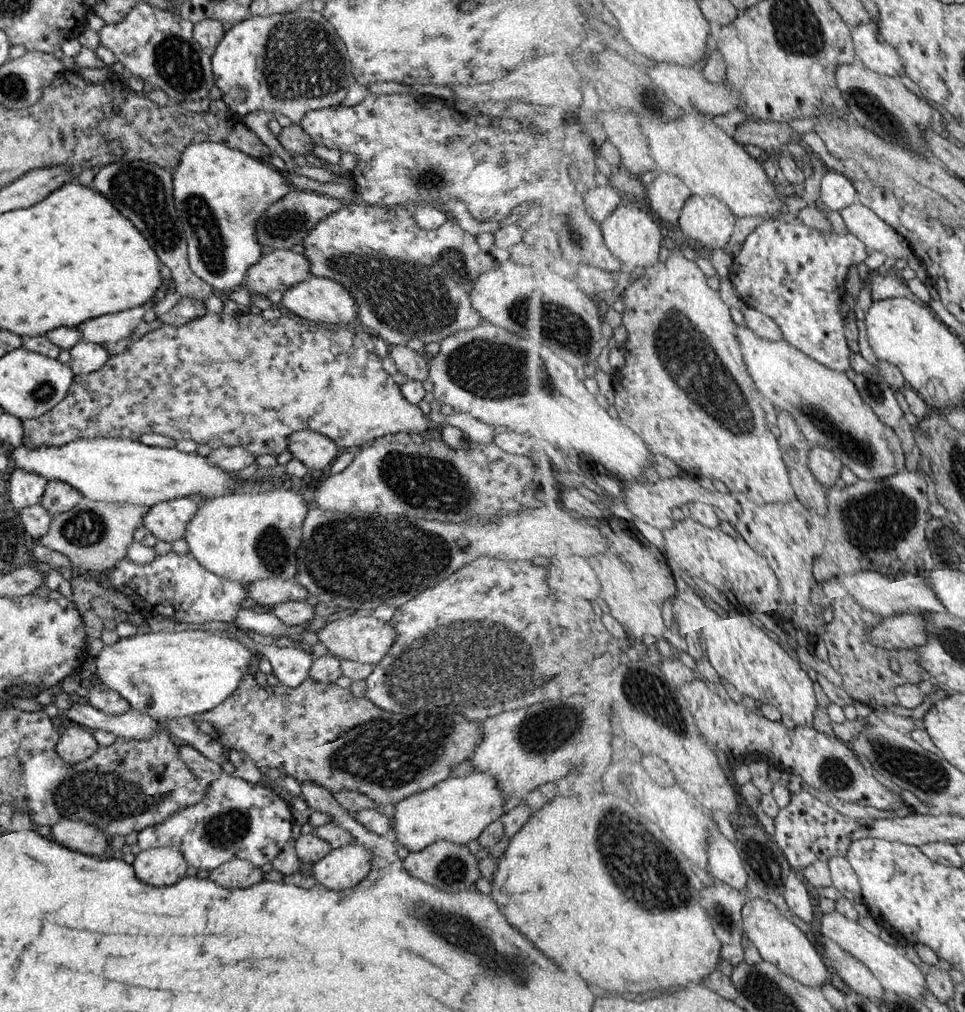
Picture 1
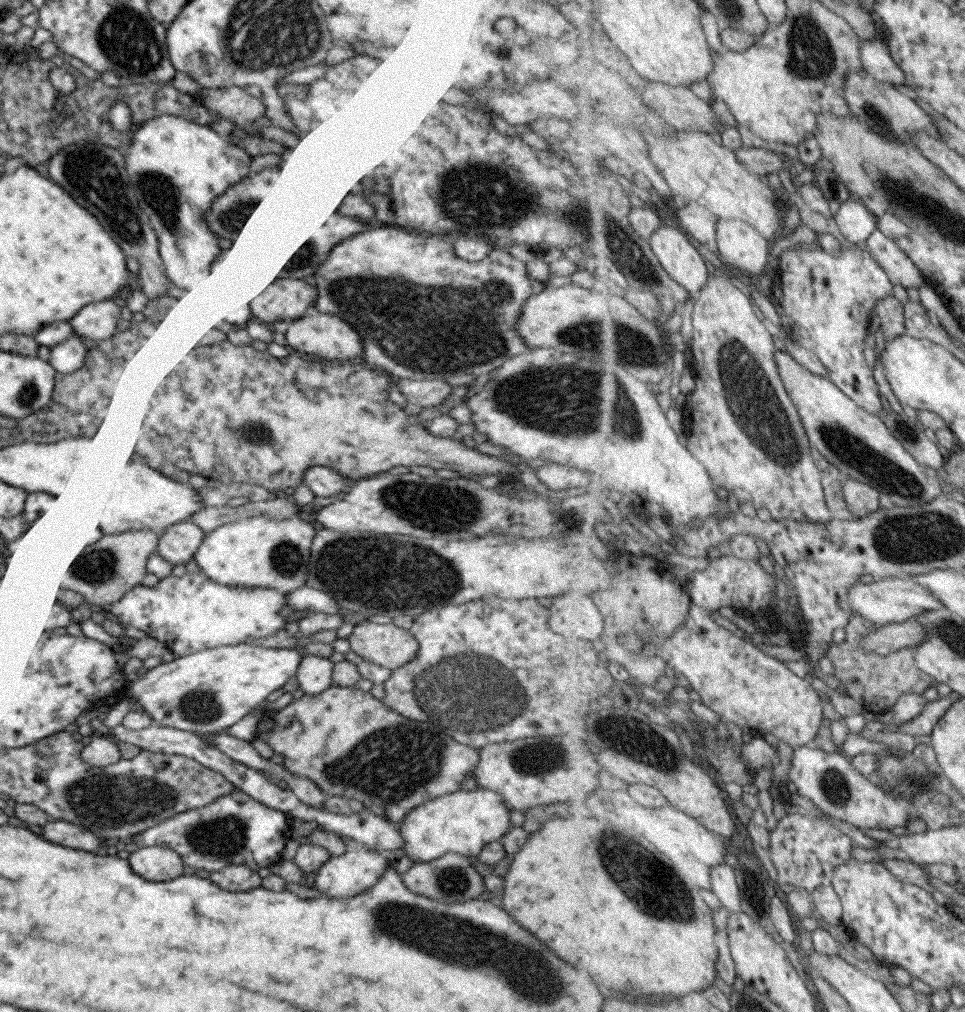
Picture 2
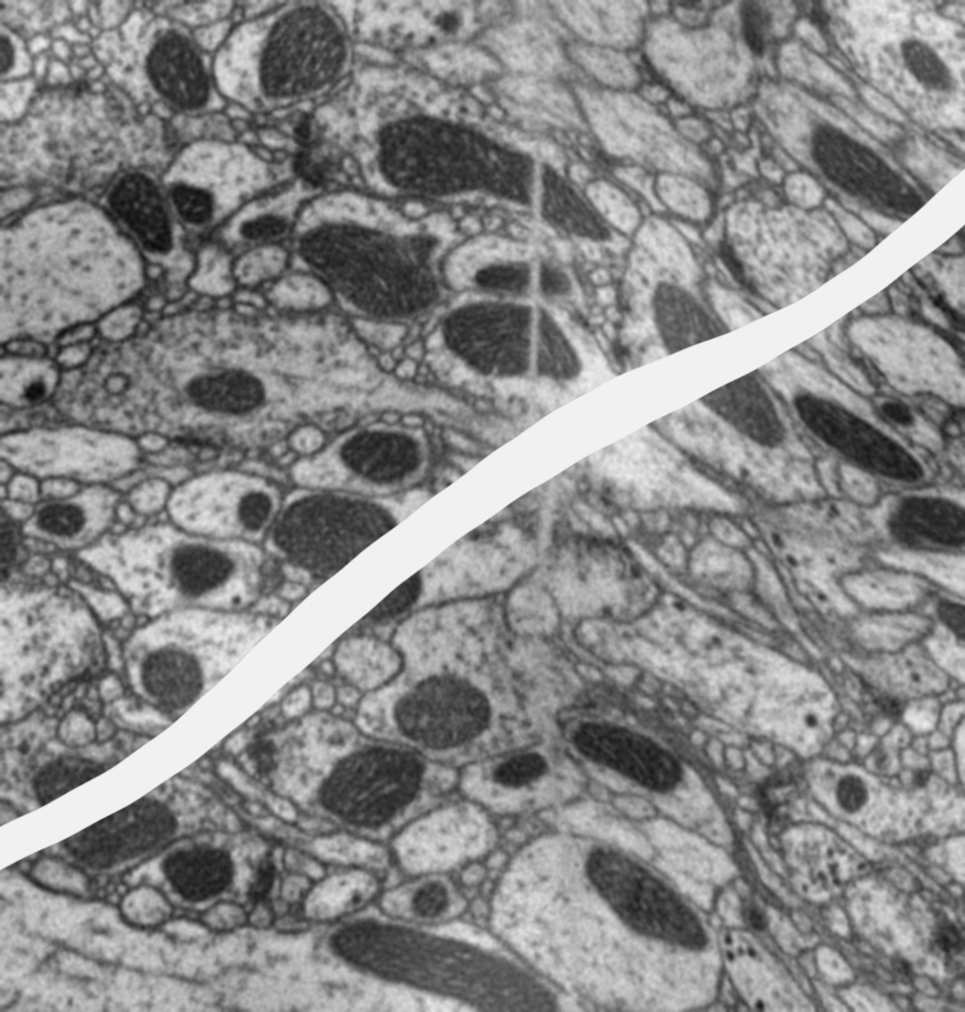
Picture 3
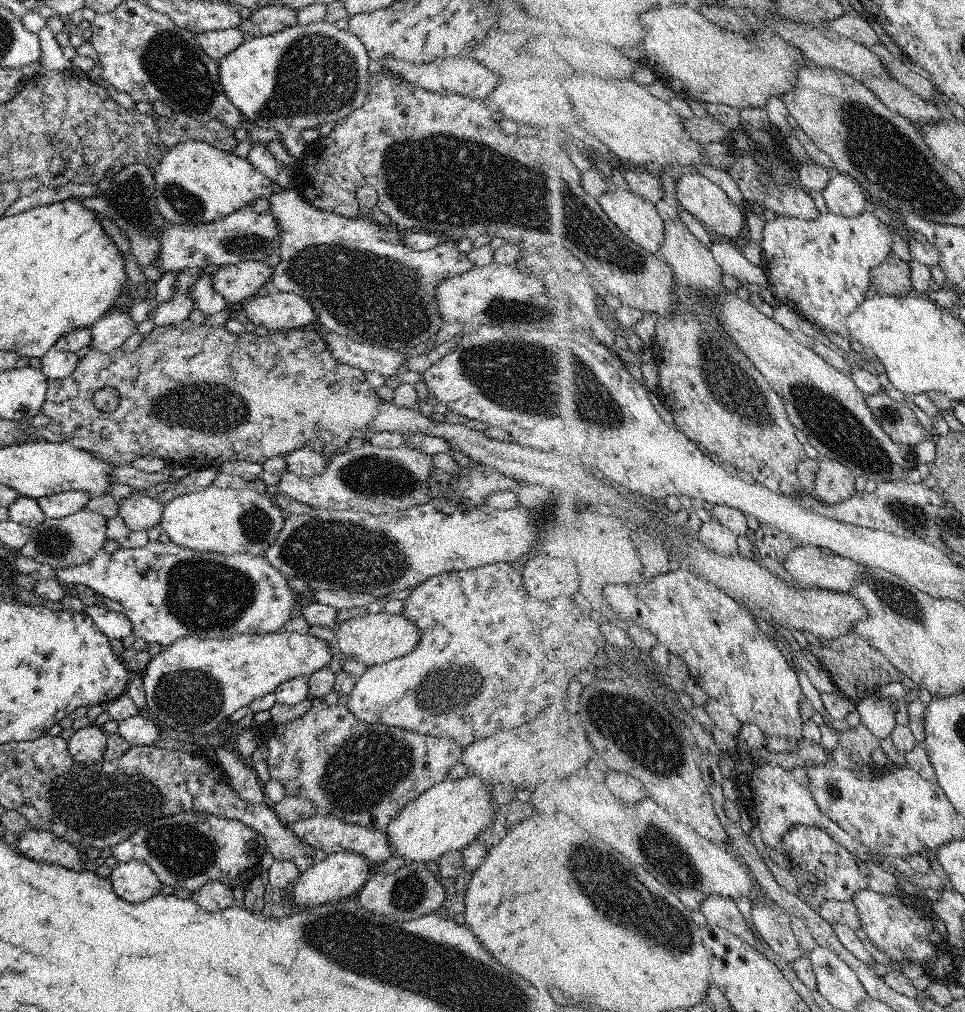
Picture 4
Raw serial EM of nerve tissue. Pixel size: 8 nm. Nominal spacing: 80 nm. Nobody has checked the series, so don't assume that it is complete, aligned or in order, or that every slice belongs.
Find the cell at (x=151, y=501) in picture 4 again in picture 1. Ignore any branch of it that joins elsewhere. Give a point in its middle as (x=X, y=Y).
(x=168, y=523)

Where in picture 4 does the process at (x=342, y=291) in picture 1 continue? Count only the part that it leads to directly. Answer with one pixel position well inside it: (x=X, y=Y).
(x=276, y=311)

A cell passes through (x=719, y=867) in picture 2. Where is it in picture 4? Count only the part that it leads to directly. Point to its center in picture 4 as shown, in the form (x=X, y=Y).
(x=722, y=912)

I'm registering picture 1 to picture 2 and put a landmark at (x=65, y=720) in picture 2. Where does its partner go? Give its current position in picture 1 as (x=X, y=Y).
(x=39, y=701)

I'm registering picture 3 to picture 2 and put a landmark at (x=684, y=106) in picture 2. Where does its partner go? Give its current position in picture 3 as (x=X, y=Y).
(x=635, y=76)

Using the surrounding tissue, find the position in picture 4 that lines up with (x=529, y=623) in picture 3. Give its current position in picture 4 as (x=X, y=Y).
(x=558, y=587)

